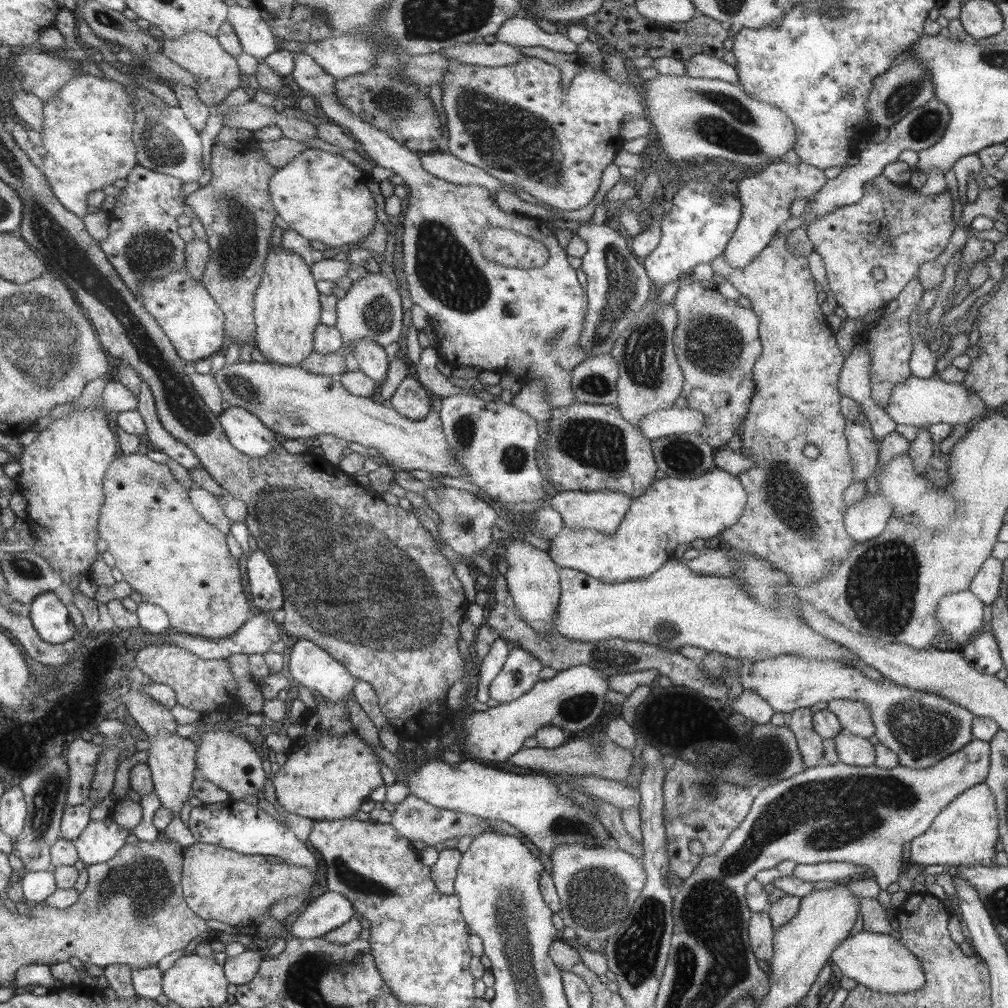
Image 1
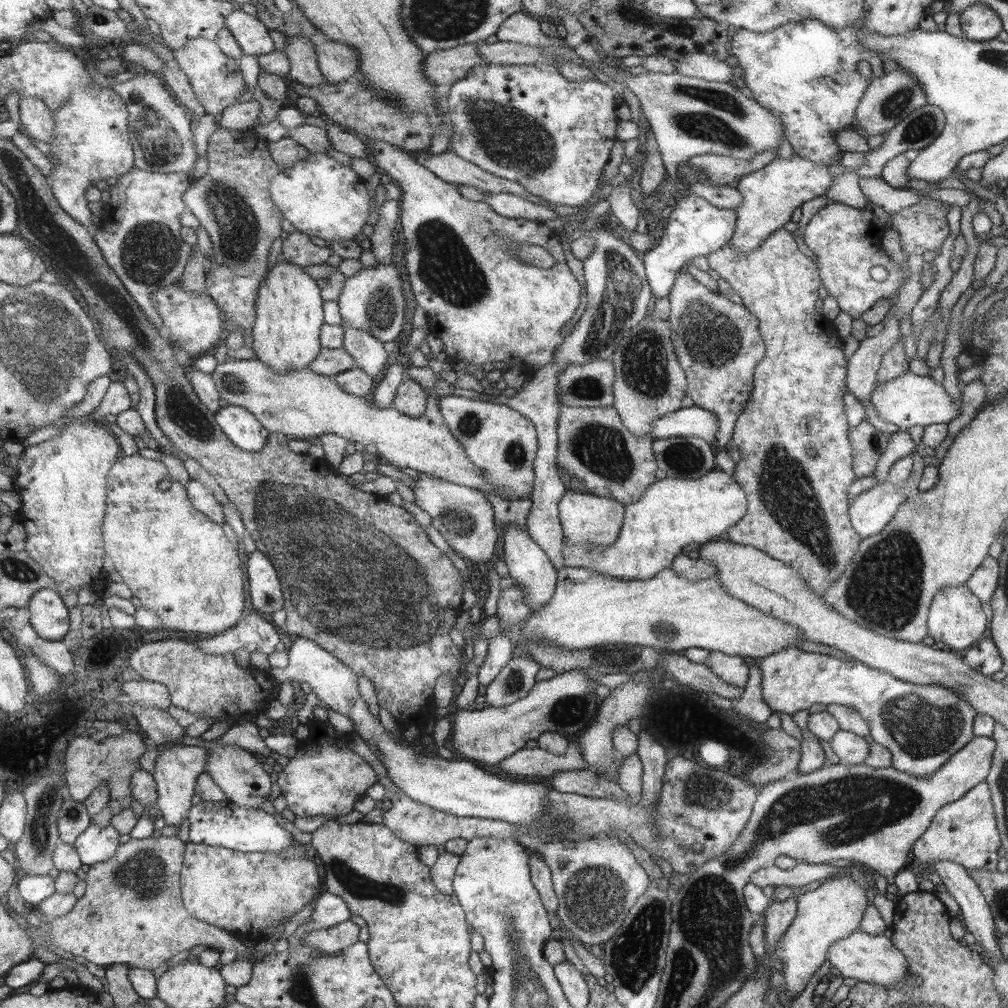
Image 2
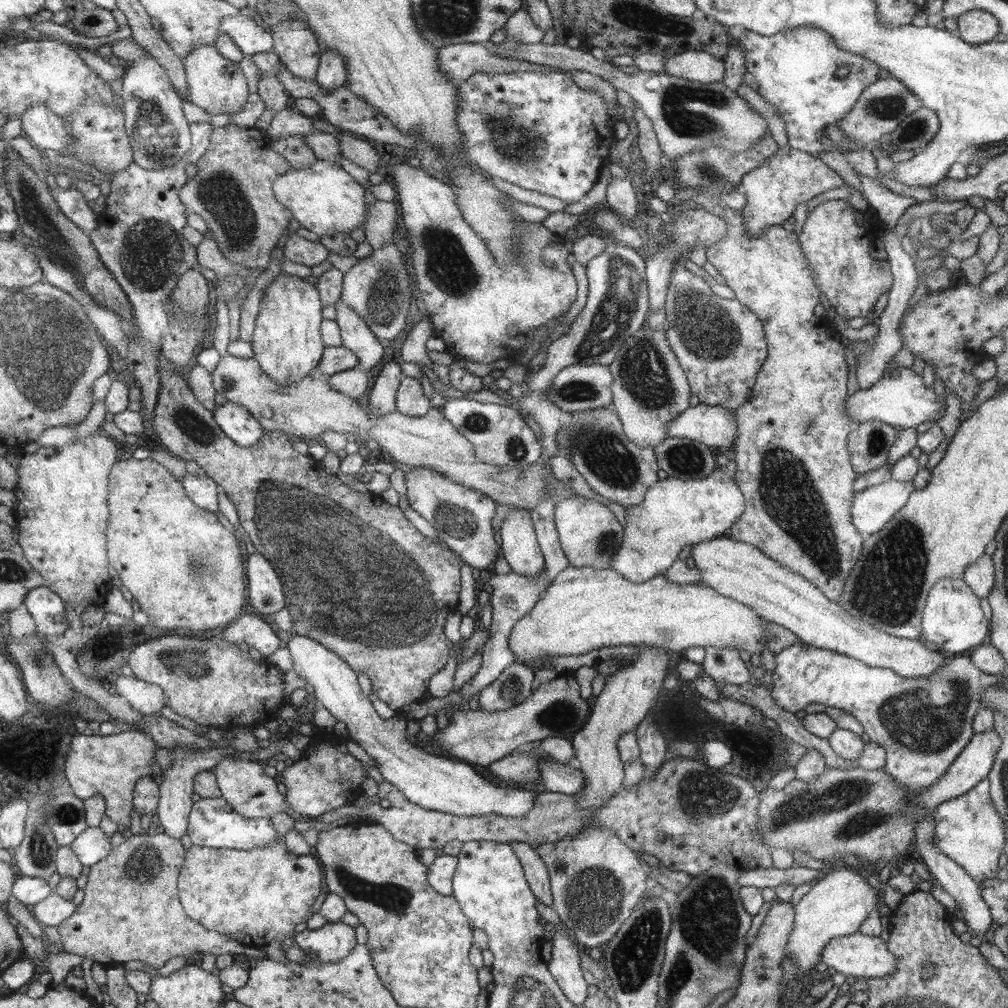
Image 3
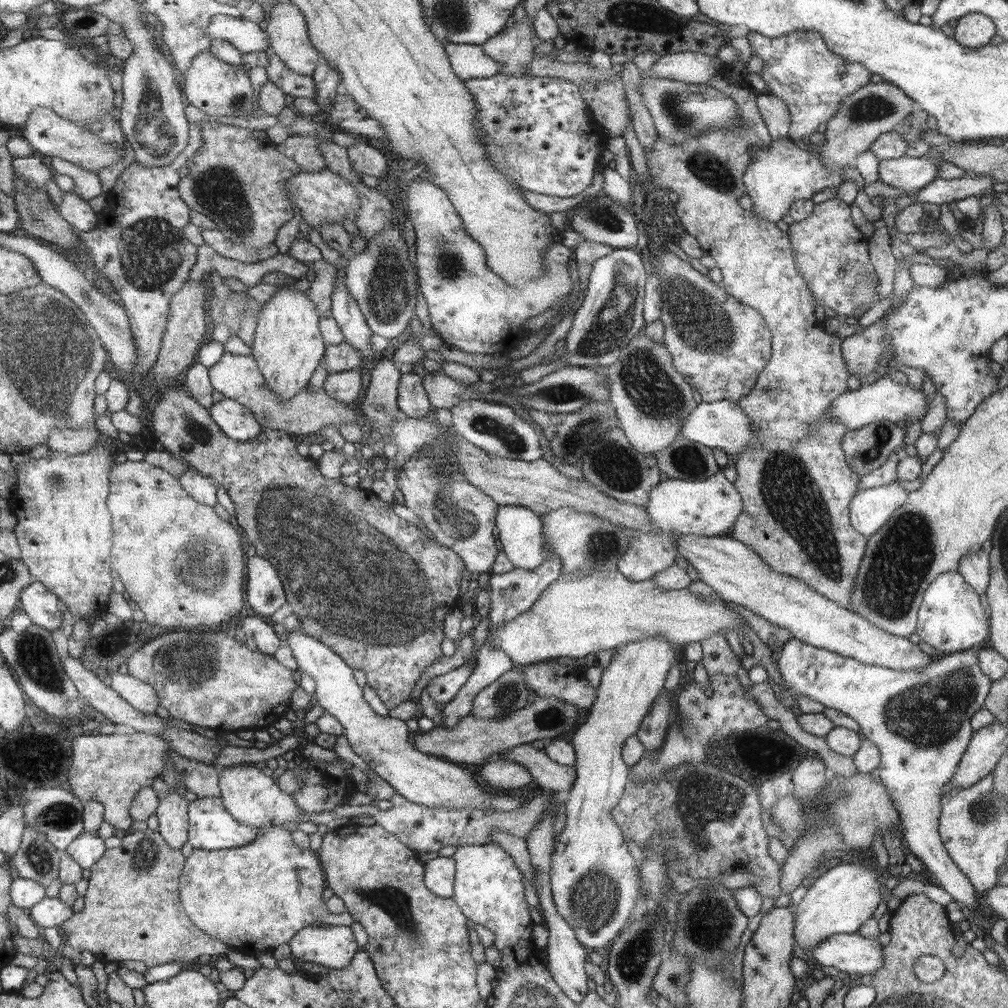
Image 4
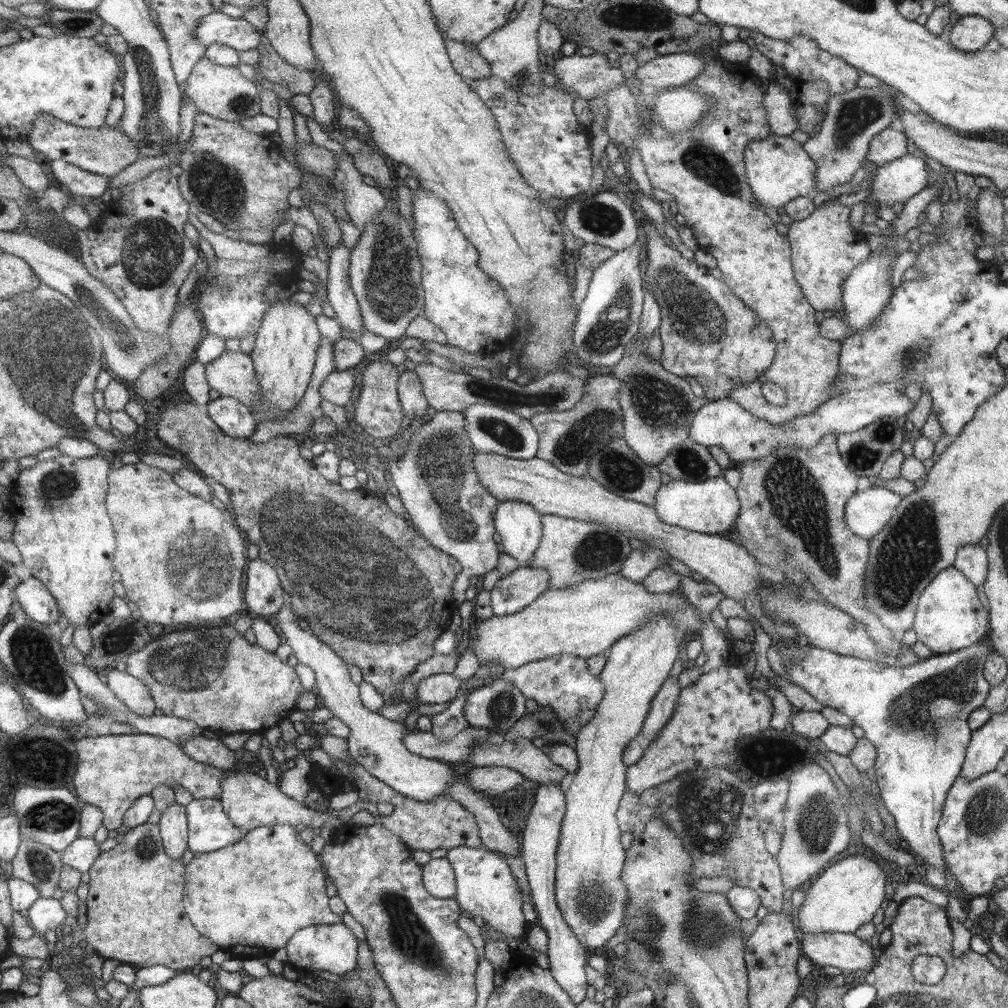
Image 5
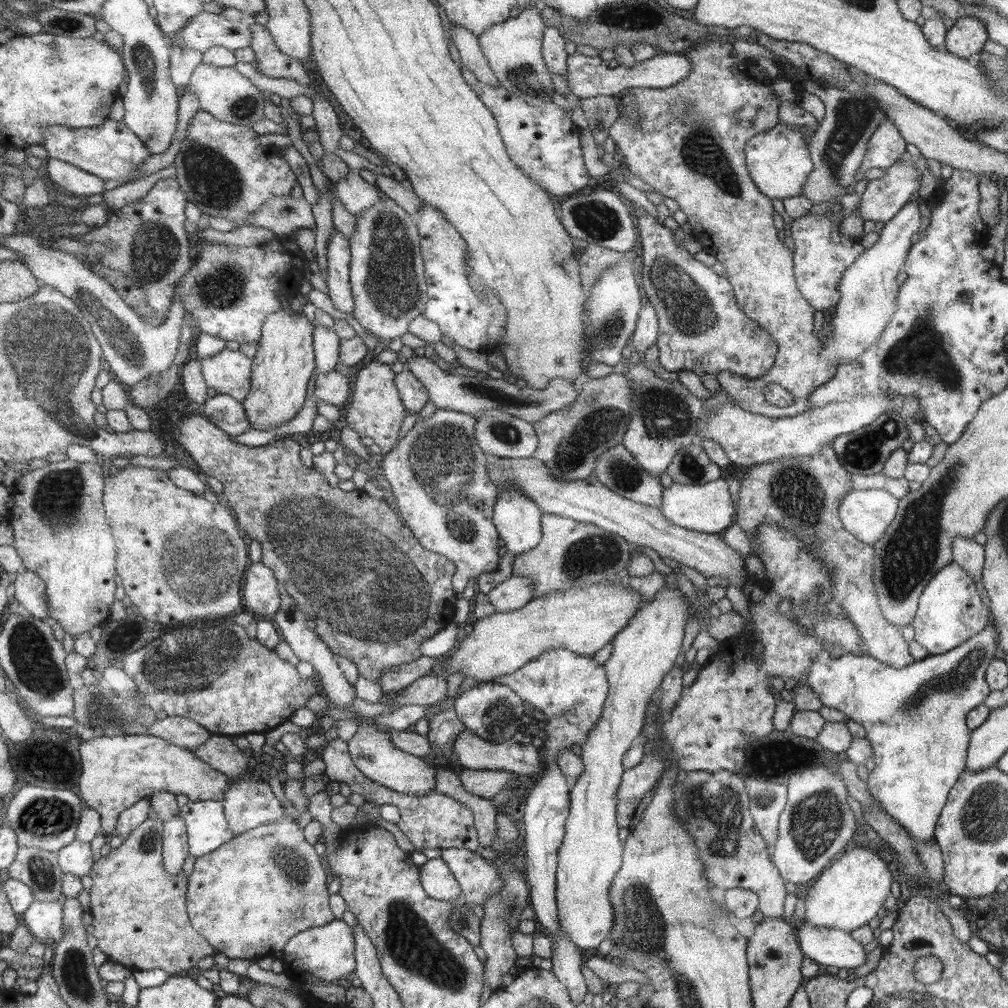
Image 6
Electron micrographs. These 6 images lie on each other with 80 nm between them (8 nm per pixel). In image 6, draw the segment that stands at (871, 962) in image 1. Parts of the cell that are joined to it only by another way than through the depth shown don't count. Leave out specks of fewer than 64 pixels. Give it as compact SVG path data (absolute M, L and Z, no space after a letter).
M805 922L798 925L798 939L803 956L809 960L849 971L863 964L868 950L848 932Z

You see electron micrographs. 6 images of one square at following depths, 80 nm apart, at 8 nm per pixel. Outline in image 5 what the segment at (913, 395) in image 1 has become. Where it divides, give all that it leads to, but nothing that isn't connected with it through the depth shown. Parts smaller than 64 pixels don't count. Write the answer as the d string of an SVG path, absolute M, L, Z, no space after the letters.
M885 382L874 384L863 390L837 394L819 404L809 415L798 416L790 423L769 424L766 420L753 416L736 401L728 398L708 401L695 413L690 426L689 438L704 447L717 447L733 462L757 460L774 452L776 448L813 448L824 434L849 434L861 430L867 424L882 416L904 417L913 407L904 393Z

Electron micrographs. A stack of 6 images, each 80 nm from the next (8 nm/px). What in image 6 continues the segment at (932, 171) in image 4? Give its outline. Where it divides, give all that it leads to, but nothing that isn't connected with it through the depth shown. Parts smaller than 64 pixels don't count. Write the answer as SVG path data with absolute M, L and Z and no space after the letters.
M897 161L886 168L881 178L867 181L865 192L854 210L863 221L887 223L907 204L907 198L919 189L919 181L913 164Z

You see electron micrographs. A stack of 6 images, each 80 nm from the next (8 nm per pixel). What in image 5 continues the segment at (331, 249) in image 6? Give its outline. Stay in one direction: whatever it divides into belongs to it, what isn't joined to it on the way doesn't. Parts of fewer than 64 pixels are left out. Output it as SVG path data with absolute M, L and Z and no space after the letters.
M343 241L333 249L329 263L328 300L337 314L336 319L355 339L365 332L362 308L351 286L350 269L352 250Z

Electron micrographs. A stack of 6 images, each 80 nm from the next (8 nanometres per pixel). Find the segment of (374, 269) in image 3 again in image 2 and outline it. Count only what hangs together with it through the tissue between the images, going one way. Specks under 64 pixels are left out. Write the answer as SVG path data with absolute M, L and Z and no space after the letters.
M378 262L372 268L363 268L357 274L346 277L343 294L338 303L342 312L342 326L353 326L357 330L365 330L383 342L393 342L399 338L405 326L405 294L401 272L395 264L381 264Z

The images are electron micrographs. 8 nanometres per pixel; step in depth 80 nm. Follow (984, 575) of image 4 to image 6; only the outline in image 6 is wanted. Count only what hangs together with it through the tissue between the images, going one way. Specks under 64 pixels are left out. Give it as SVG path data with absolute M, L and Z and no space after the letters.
M954 536L951 550L952 561L958 564L974 582L979 581L985 562L984 545L977 544L971 537Z

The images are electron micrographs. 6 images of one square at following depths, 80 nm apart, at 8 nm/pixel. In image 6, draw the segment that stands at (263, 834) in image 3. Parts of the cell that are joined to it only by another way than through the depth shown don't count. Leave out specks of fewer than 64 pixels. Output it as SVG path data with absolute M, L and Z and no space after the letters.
M189 801L180 808L190 838L190 854L195 858L215 852L235 837L229 828L224 806L221 801Z

